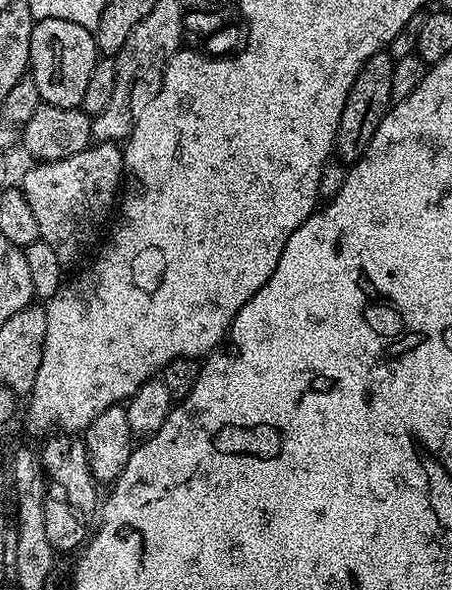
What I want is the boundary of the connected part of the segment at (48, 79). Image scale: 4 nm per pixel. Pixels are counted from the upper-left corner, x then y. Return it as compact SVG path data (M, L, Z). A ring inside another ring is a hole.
M39 19L32 29L30 42L29 78L36 81L36 89L40 89L43 103L53 107L81 108L84 101L84 89L88 89L88 81L92 78L92 69L96 69L100 52L95 32L84 25L76 25L76 21L60 21L59 19Z

